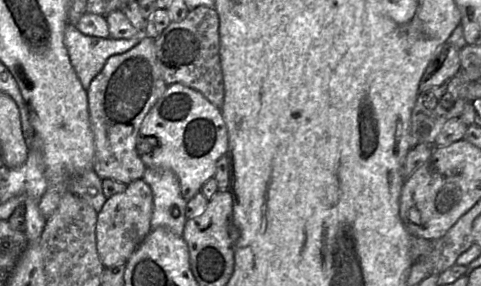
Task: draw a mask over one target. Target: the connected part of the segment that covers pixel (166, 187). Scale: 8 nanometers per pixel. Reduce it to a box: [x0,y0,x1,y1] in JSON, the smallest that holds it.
[141,168,187,236]

